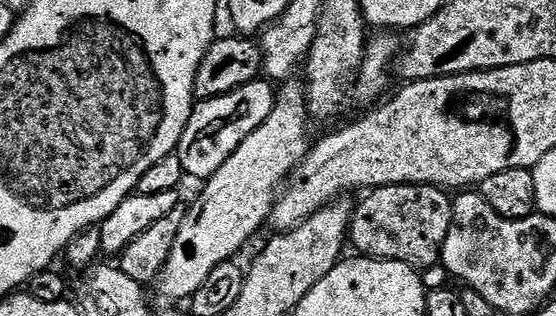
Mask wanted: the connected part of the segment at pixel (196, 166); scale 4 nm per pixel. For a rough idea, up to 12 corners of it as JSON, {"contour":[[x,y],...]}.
{"contour":[[256,79],[198,100],[177,144],[186,178],[208,179],[271,115]]}

